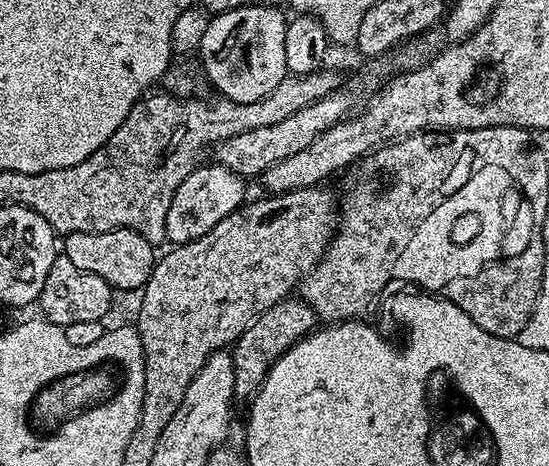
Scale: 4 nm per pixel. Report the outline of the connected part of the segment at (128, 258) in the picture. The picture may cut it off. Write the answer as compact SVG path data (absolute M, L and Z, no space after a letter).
M129 227L106 233L70 233L62 239L62 253L70 257L72 264L94 273L94 277L102 277L117 292L136 293L143 289L158 258L157 252L152 251L154 245Z

